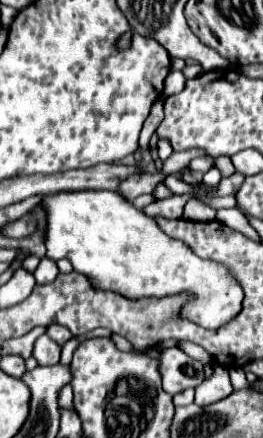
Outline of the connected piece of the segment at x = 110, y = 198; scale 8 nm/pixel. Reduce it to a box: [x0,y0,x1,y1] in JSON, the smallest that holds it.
[44,191,244,329]

